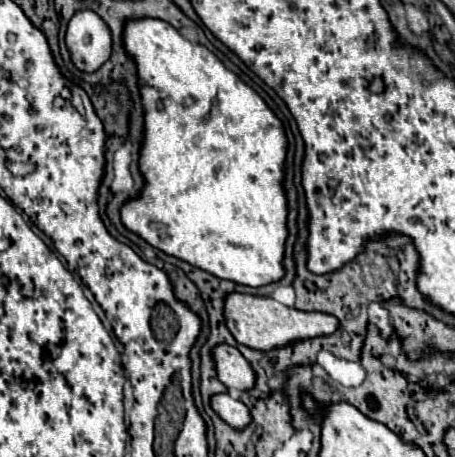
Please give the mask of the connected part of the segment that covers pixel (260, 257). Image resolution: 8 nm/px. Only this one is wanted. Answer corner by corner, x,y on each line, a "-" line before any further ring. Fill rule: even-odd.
143,18
143,20
131,20
127,22
127,28
123,32
123,44
129,56
135,58
137,68
139,68
139,86
141,86
141,100
145,106
145,142
141,148
141,158
139,158
139,166
145,178
145,190
141,194
141,198
137,200
129,200
123,208
121,208
121,220
123,224
139,234
143,240
147,240
153,248
163,250
169,256
181,258
185,262
189,262
191,266
203,268
205,272
223,278
223,280
231,280
237,284
245,284
251,288
259,288
259,286
267,286
273,282
279,282
285,276
285,268
283,268
283,256
285,256
285,240
289,236
287,230
287,196
285,196
285,188
283,188
283,180
285,180
285,154
287,154
287,136
283,130
281,120
273,114
273,110
263,102
263,98
249,88
239,76
235,76
231,70
225,68
225,64
213,54
209,52
205,46
189,42
187,38
183,38
171,24
163,22
163,20
155,20
155,18
-
185,98
195,98
193,104
185,106
183,100

